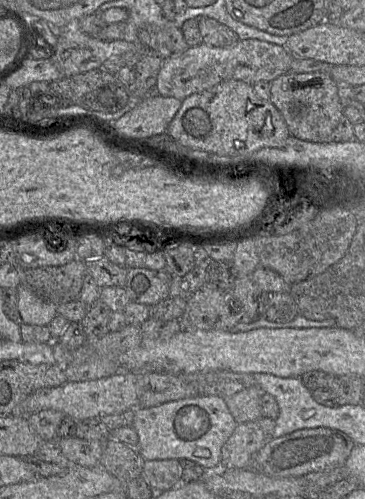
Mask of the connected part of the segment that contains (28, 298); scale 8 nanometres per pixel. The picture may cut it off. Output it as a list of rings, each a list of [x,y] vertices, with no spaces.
[[[26,285],[17,287],[17,308],[26,324],[48,326],[58,314],[57,305],[43,299]]]

